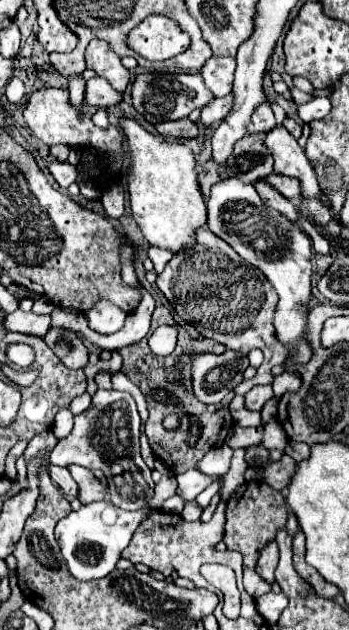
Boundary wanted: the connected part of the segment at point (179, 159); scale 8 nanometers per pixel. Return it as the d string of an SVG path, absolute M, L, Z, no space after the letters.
M122 119L120 127L128 137L132 151L132 167L128 171L132 215L140 225L146 241L154 247L168 249L174 255L190 249L190 245L196 243L196 231L208 221L206 199L200 191L194 153L182 143L154 137L134 119Z

